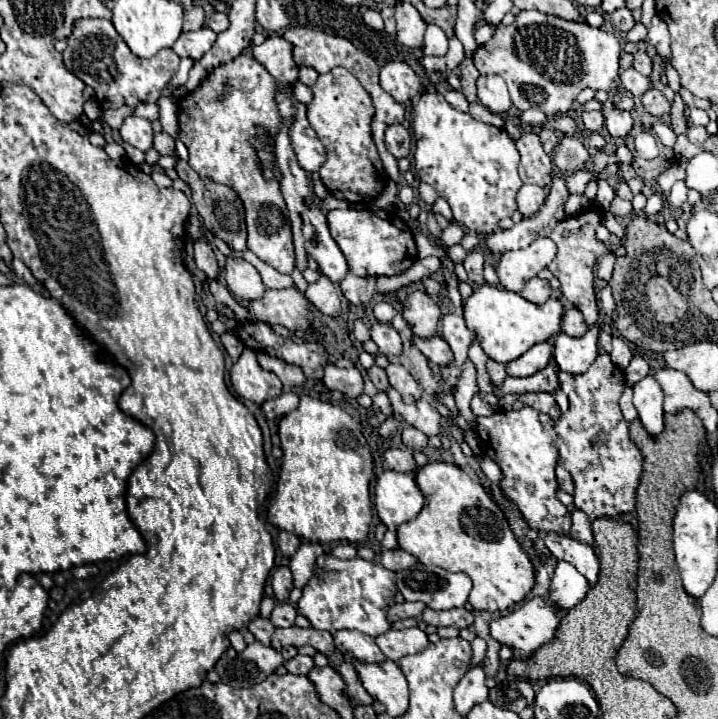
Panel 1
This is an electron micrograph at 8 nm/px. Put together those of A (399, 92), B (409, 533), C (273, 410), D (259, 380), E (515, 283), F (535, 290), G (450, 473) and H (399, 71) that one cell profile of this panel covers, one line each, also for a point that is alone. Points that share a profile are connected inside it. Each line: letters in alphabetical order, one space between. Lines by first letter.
A H
B G
C
D
E
F

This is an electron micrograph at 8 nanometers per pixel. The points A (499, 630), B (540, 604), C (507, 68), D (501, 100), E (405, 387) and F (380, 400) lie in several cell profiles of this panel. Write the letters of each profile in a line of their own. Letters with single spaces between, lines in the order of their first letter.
A B
C
D
E
F

